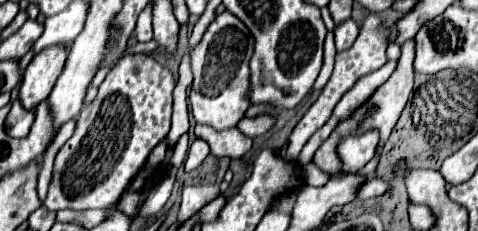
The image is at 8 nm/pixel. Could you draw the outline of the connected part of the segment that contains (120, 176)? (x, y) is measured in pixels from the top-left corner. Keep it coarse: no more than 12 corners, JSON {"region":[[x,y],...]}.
{"region":[[126,54],[58,150],[46,208],[110,208],[176,82]]}

